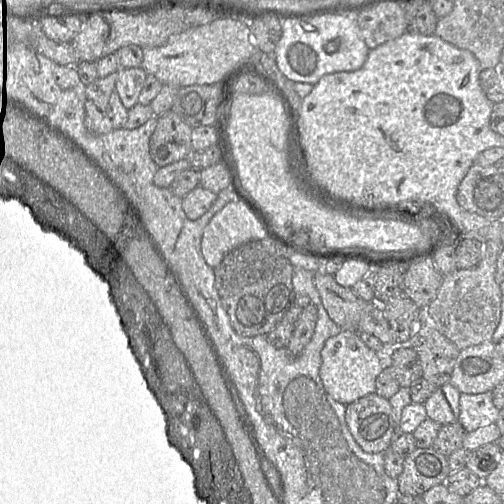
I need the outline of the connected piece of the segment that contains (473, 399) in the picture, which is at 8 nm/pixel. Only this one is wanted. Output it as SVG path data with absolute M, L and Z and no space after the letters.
M491 392L461 394L458 422L466 432L496 423L499 409L494 405Z

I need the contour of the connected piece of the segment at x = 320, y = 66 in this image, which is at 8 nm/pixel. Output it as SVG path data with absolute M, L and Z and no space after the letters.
M322 14L309 18L282 19L281 38L272 57L278 70L287 79L315 85L325 74L360 69L369 50L355 17Z

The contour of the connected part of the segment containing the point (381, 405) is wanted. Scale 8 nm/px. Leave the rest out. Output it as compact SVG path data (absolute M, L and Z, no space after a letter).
M376 393L346 405L346 423L361 449L386 452L396 435L394 412L388 399Z

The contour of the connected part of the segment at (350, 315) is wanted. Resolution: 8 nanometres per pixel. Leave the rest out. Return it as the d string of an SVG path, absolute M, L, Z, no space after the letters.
M316 271L314 284L331 319L342 329L357 329L372 302L360 298L352 288L339 285L334 276Z

